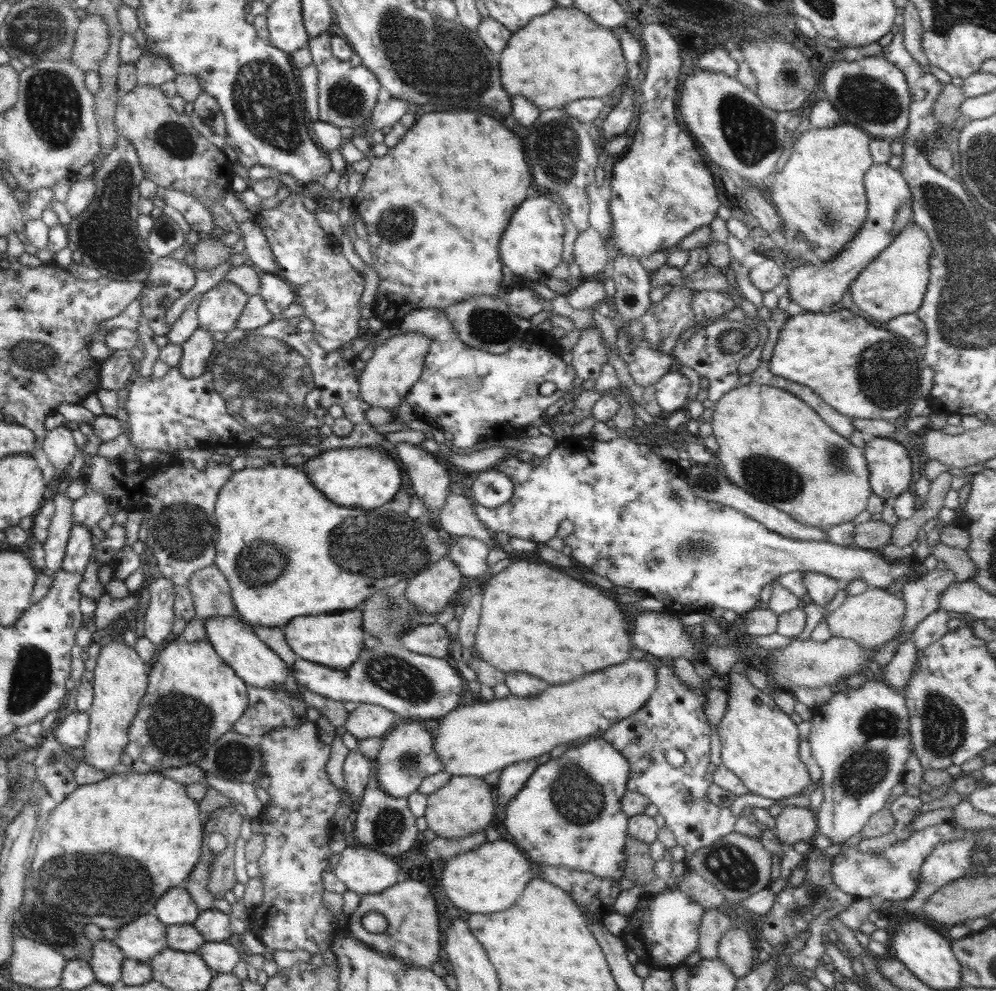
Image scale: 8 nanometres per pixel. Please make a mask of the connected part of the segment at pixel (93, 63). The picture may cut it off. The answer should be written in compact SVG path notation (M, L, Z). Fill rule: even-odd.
M88 13L80 19L75 34L71 62L82 72L97 71L103 66L109 50L109 30L104 19Z

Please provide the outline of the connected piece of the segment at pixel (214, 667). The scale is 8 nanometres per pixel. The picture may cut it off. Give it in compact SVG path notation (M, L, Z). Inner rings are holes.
M174 639L149 670L149 683L130 728L124 752L140 767L158 768L198 765L199 760L248 708L248 685L216 654L212 642Z

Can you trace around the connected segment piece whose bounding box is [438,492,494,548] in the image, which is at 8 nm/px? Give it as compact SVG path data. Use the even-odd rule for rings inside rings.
M452 492L448 494L438 525L447 538L470 536L492 548L493 534L476 518L470 500L463 495Z

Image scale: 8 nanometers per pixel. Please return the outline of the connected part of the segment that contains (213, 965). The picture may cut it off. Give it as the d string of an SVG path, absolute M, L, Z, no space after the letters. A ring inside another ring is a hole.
M209 942L201 944L197 953L213 975L216 973L231 973L239 962L239 954L234 946L226 942Z

